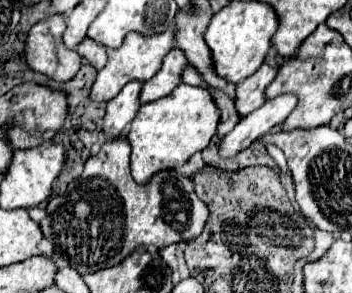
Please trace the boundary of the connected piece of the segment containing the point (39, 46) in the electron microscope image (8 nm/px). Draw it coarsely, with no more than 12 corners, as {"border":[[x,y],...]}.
{"border":[[63,16],[35,24],[25,42],[27,66],[57,82],[81,68],[61,42]]}

